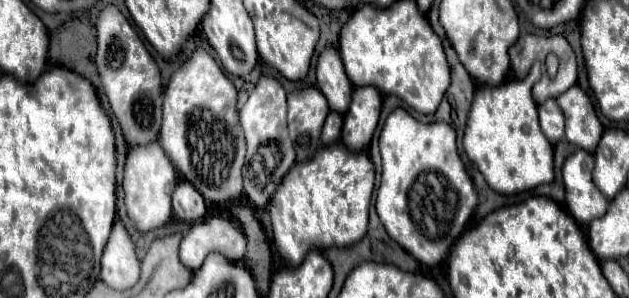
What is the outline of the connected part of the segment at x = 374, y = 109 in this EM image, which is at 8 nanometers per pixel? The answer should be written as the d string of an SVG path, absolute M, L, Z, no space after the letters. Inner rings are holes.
M355 88L349 110L345 112L341 140L351 152L369 146L381 112L381 94L377 88Z

